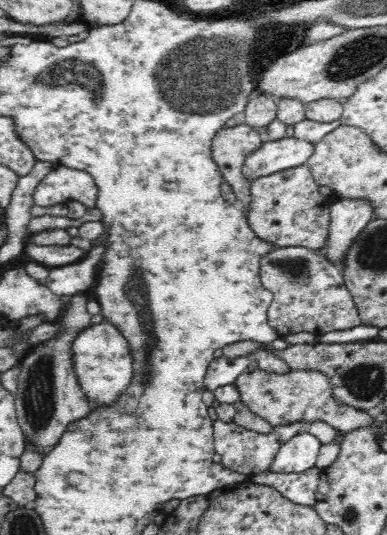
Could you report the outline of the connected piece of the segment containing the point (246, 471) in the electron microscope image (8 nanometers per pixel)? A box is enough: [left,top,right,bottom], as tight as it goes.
[214,422,309,477]

